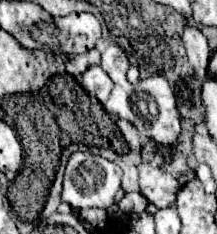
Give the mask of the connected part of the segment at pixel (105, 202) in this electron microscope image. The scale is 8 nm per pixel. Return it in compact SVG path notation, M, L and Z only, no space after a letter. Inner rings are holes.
M76 151L70 155L64 171L64 183L62 183L62 203L68 203L74 209L84 207L109 209L115 204L115 196L120 191L122 181L122 169L90 151Z

